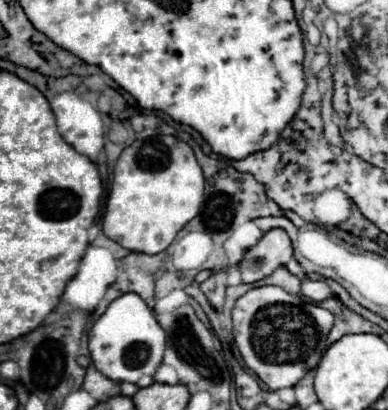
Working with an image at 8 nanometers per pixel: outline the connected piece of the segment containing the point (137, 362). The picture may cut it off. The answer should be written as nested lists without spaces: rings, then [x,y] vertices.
[[[124,293],[114,299],[106,313],[94,323],[88,335],[90,357],[96,369],[112,381],[136,383],[142,375],[154,375],[164,355],[164,329],[156,321],[154,311],[136,293]]]

